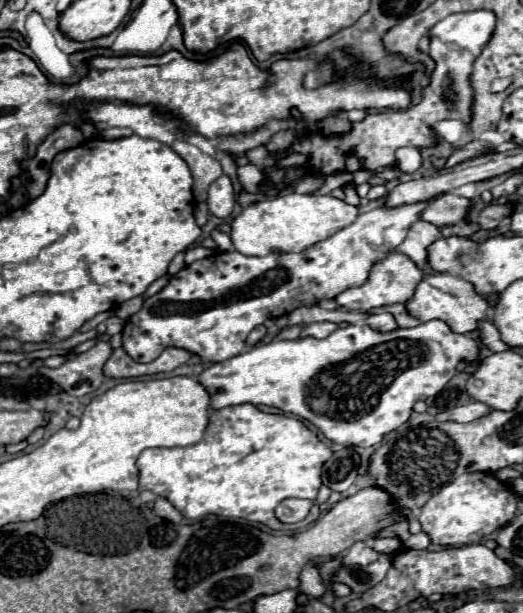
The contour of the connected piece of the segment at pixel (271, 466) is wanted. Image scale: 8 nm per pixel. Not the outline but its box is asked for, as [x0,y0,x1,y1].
[138,404,332,530]

